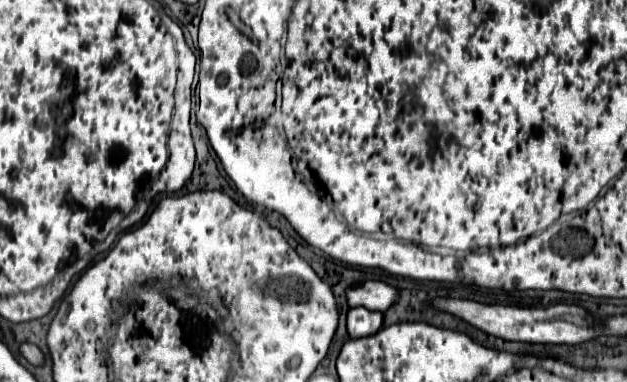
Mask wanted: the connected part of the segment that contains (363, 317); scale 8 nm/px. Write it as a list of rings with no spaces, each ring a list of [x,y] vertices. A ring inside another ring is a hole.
[[[351,308],[347,312],[347,332],[351,338],[371,336],[381,328],[381,312],[371,312],[367,308]]]

